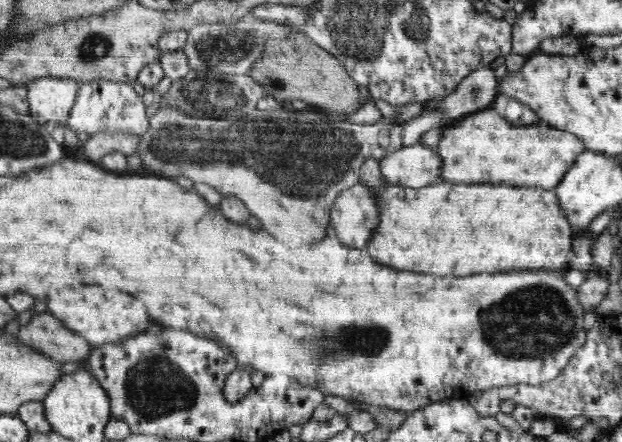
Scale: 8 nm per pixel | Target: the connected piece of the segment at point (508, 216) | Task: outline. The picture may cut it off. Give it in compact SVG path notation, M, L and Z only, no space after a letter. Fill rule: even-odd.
M365 160L360 168L360 182L375 191L378 204L378 223L370 232L366 250L375 262L427 274L481 274L485 270L529 270L529 266L559 267L571 262L572 240L575 231L562 216L554 190L541 187L514 187L485 183L447 183L408 189L384 182L380 162ZM437 206L437 216L431 212Z

